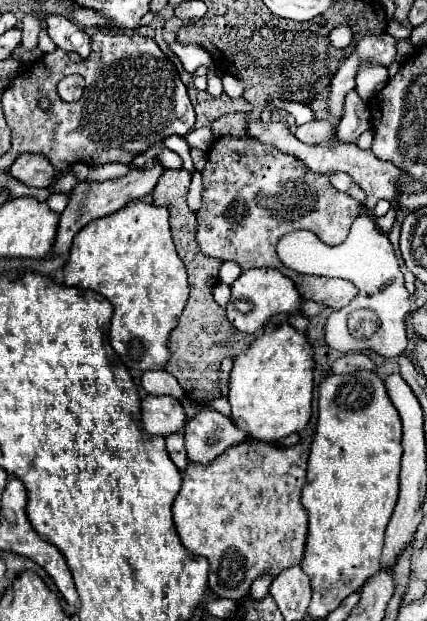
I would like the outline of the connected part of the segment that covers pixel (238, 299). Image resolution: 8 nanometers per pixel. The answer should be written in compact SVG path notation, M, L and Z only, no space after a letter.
M252 268L240 274L240 278L232 284L232 296L226 304L226 318L232 322L232 326L240 332L256 334L270 316L286 312L296 314L300 312L300 294L296 294L296 286L292 286L292 280L286 278L278 270L268 268Z

